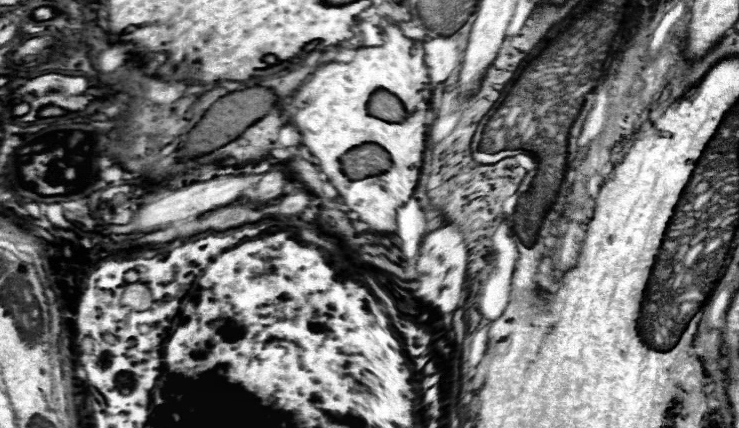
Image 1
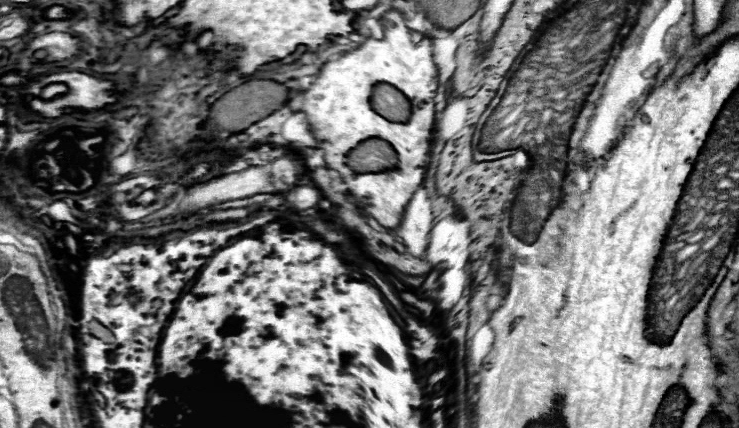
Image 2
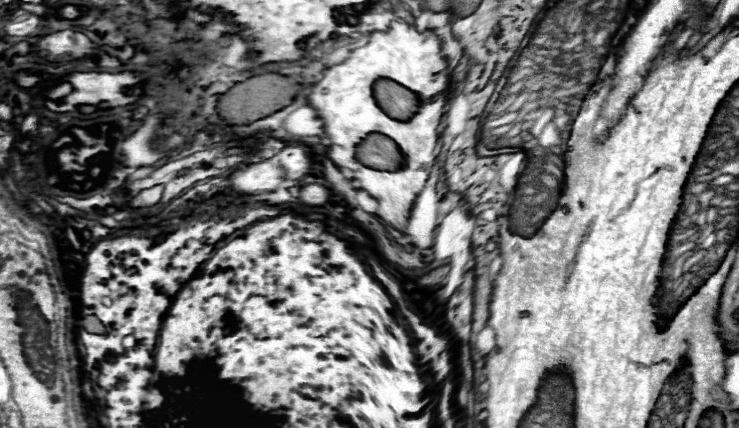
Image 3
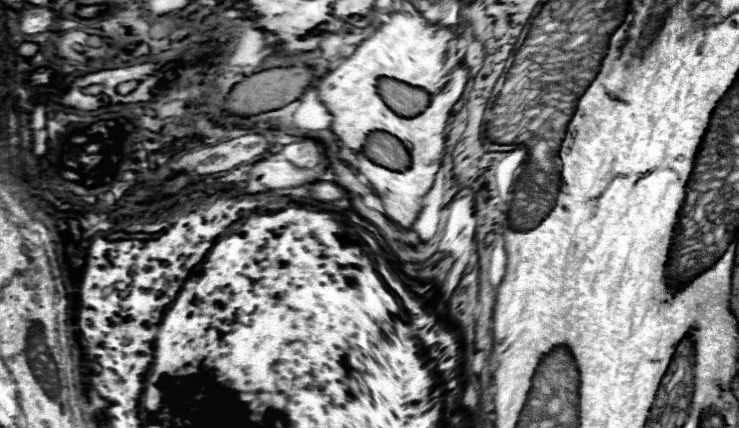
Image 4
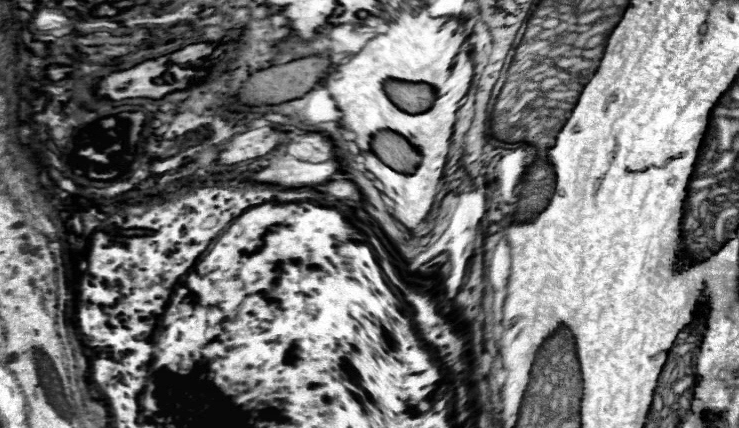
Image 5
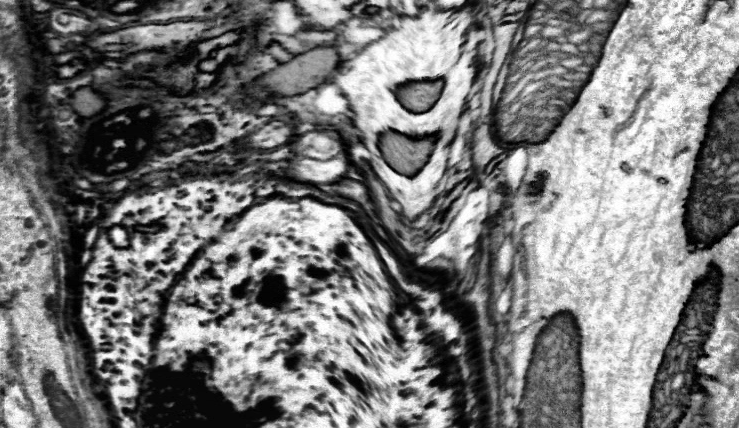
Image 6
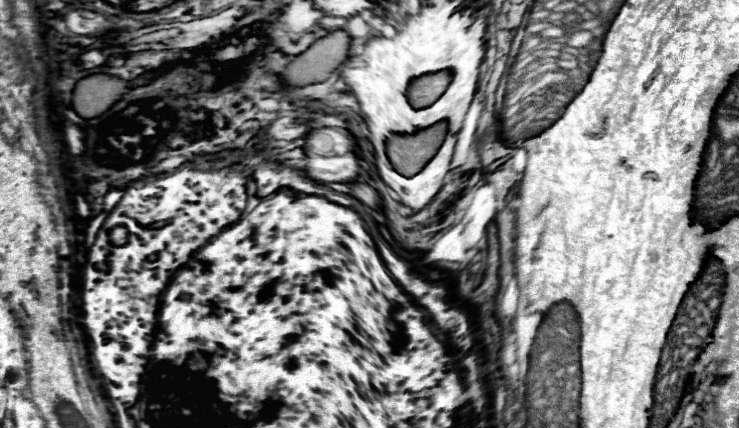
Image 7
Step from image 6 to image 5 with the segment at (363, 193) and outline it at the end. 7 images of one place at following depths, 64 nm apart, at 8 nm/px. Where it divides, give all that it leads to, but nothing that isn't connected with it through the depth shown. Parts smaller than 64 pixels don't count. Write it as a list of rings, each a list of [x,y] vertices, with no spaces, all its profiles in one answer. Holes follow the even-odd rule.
[[[332,180],[332,182],[326,182],[324,184],[324,194],[326,196],[334,196],[338,200],[342,198],[348,198],[348,200],[362,200],[362,194],[358,192],[358,188],[348,182],[348,180]]]

